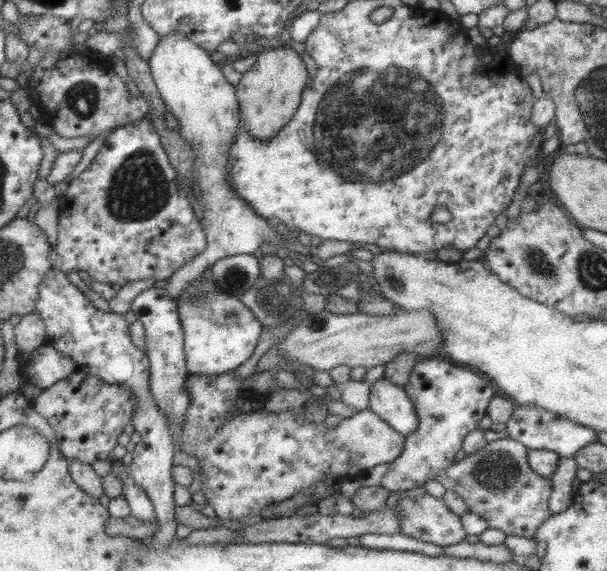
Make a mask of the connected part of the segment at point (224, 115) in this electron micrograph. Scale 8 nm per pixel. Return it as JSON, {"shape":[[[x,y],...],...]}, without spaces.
{"shape":[[[171,32],[171,34],[161,35],[159,42],[155,44],[155,48],[151,52],[151,58],[146,62],[149,65],[150,74],[159,97],[165,103],[166,110],[171,112],[178,120],[180,135],[186,140],[186,143],[190,144],[189,148],[191,148],[191,152],[195,156],[194,171],[196,172],[198,187],[202,194],[203,219],[201,219],[200,225],[206,238],[205,248],[188,263],[174,270],[173,274],[163,283],[163,290],[167,292],[167,296],[173,302],[176,302],[177,298],[183,294],[185,285],[201,275],[216,260],[224,256],[233,256],[234,254],[252,254],[264,242],[275,243],[277,246],[285,248],[283,246],[285,242],[294,243],[298,242],[298,240],[295,236],[288,241],[281,239],[273,231],[275,226],[248,208],[243,200],[234,194],[232,186],[228,184],[228,170],[231,169],[231,165],[229,165],[229,148],[231,148],[230,144],[238,125],[240,108],[238,107],[237,100],[235,100],[236,94],[234,93],[236,89],[229,82],[225,81],[222,70],[219,68],[218,60],[199,48],[197,44],[191,42],[183,32]]]}

